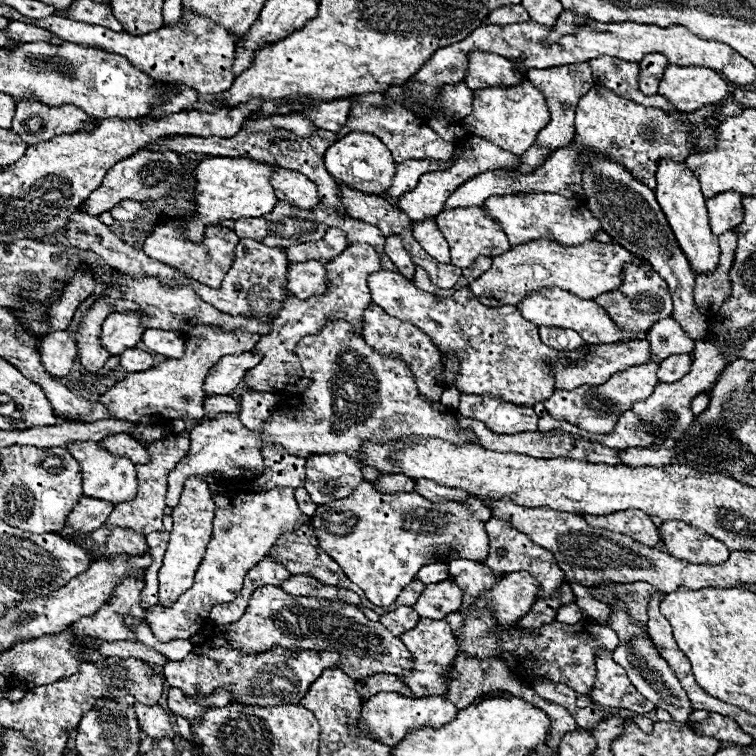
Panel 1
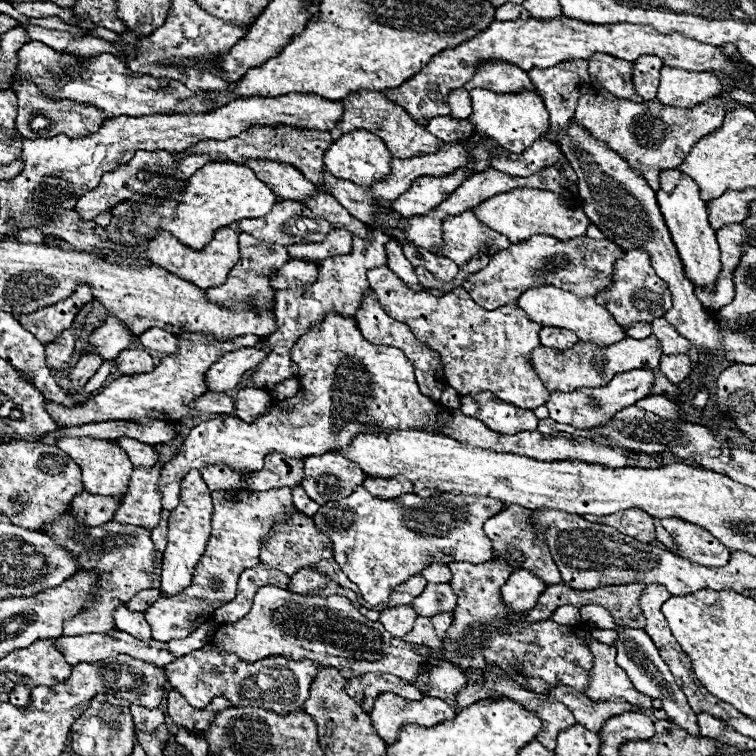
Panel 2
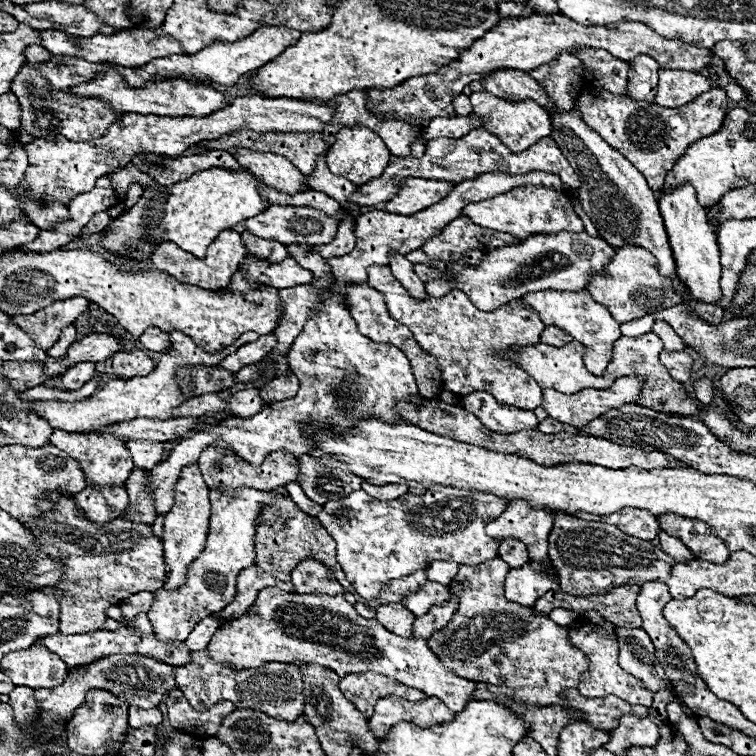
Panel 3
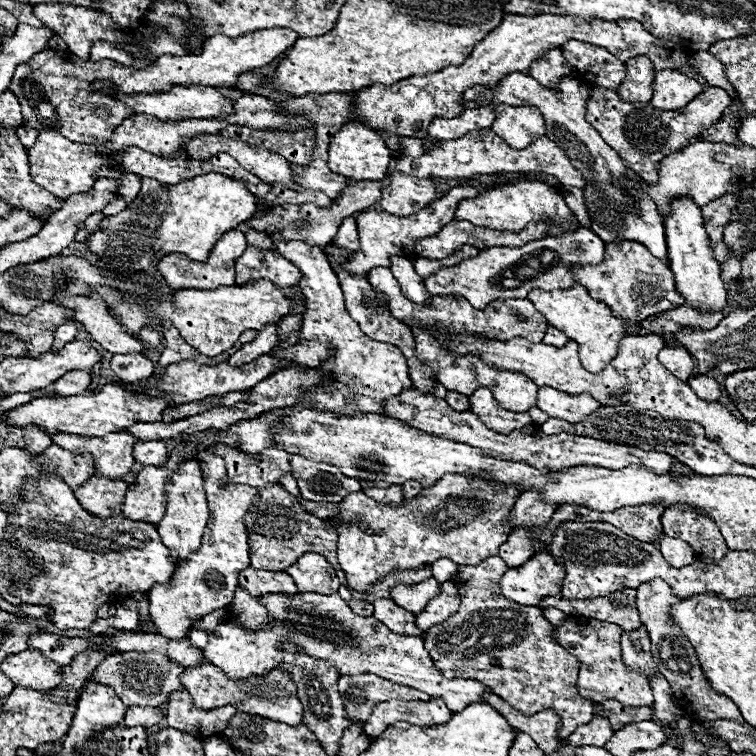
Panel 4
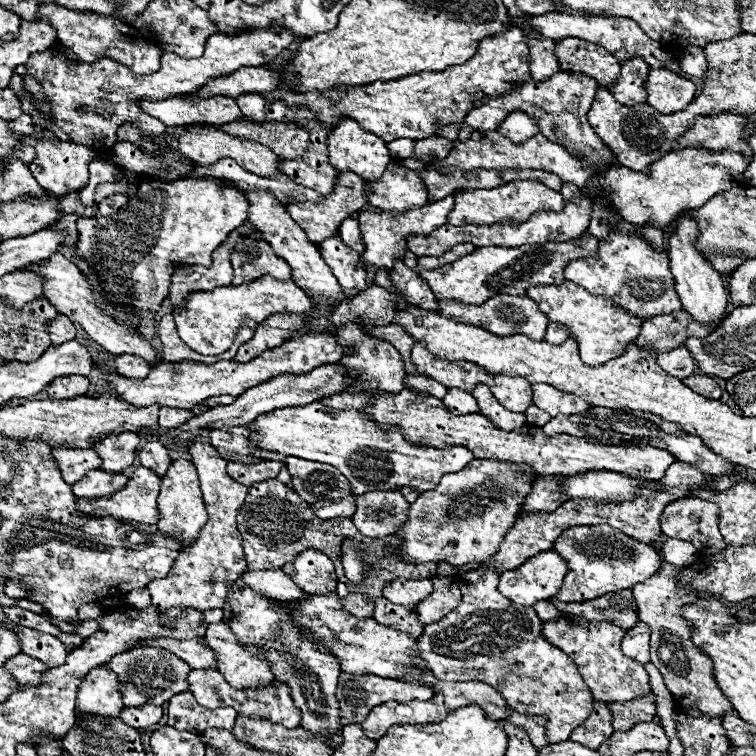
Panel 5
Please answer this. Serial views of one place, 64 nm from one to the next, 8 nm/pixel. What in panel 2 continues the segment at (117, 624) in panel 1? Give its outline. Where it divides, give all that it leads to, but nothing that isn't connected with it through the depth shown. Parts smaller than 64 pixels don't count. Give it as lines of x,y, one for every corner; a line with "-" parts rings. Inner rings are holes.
68,510
62,520
42,528
44,534
48,534
60,546
68,548
78,556
80,570
96,568
102,574
100,590
94,604
86,612
80,612
76,620
68,620
64,624
64,636
80,636
82,632
118,632
114,624
114,610
118,606
126,606
140,590
160,586
160,566
156,566
156,550
150,540
150,532
146,528
118,522
108,522
86,530
76,530
76,526
84,528
74,520

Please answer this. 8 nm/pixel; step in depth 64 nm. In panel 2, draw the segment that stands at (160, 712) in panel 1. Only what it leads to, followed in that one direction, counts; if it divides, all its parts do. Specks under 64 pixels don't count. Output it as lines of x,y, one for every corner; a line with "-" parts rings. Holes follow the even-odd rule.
132,704
130,706
132,710
132,716
134,716
134,724
136,724
136,730
142,730
142,732
156,732
160,726
164,726
164,712
160,708
144,708
144,706
136,706

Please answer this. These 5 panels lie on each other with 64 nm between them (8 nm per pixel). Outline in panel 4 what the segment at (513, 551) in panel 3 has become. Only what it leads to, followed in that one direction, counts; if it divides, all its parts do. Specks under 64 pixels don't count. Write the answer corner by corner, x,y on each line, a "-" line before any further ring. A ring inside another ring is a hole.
514,530
512,534
508,534
508,540
500,546
498,556
508,564
508,568
516,568
528,562
534,556
532,538
526,534
526,530

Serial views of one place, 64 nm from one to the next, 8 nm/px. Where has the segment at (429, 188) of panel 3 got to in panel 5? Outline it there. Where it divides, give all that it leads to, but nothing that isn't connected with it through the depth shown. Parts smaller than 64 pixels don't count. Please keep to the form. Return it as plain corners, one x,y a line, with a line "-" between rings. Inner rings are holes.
392,160
378,182
368,184
372,194
368,194
368,202
386,212
410,212
412,208
420,208
428,204
428,188
418,178
416,172
402,168
400,160

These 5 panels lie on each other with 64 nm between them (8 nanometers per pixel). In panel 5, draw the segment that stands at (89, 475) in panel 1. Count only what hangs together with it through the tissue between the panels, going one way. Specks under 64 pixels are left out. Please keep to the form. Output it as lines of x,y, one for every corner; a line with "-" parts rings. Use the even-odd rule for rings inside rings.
136,432
110,434
108,438
94,442
94,450
102,456
104,472
124,472
132,466
136,458
136,450
140,446
140,438

